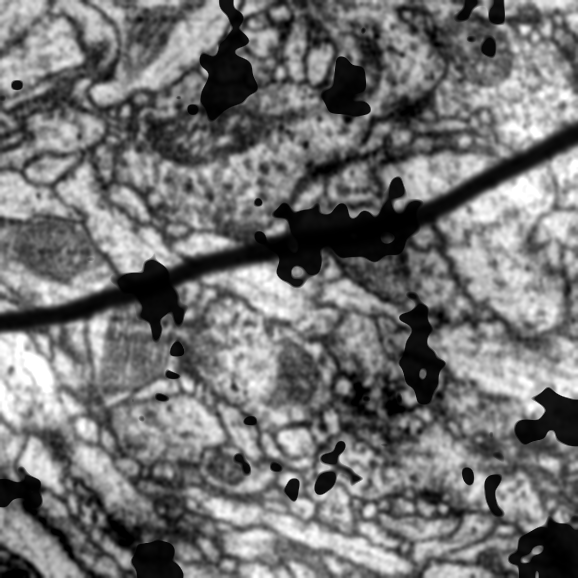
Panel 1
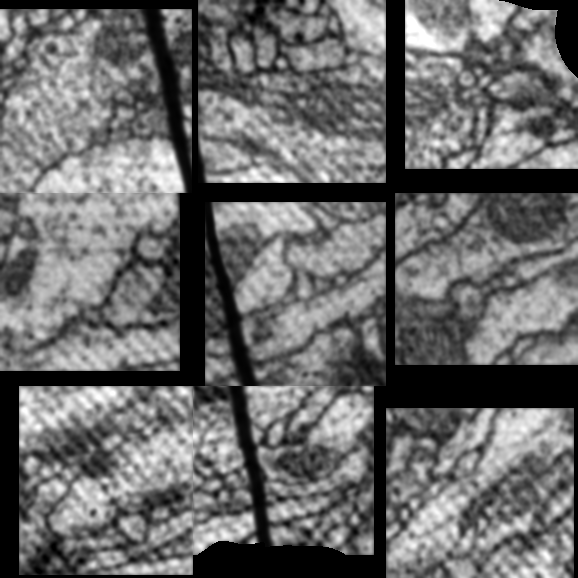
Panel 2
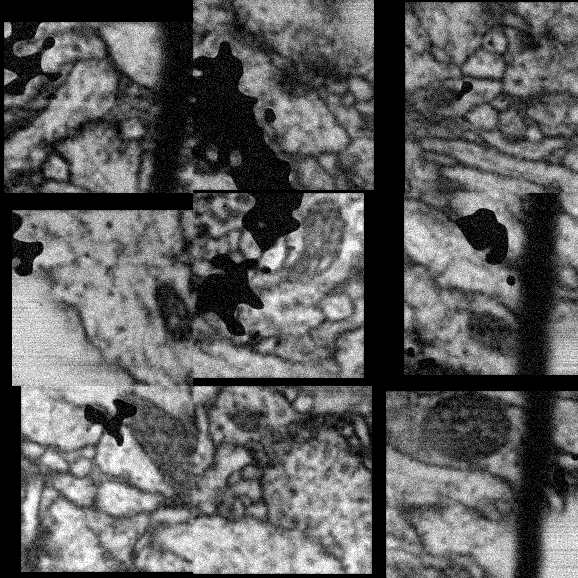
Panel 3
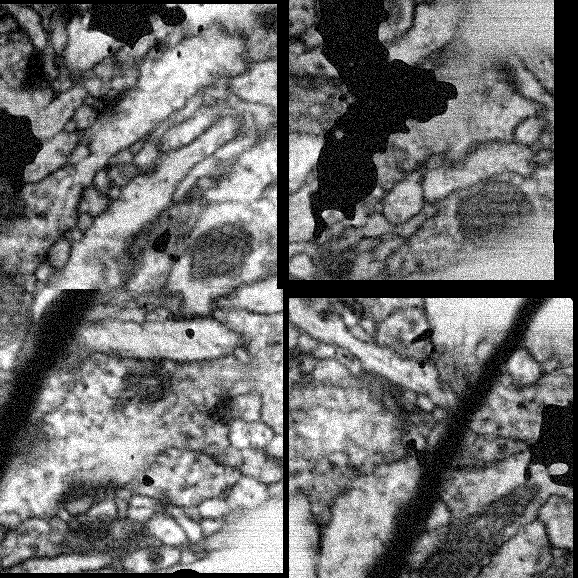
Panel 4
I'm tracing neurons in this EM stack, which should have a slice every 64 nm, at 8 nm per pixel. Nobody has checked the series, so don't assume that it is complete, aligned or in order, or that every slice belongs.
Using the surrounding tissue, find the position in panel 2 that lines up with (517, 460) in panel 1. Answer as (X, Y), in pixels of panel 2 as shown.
(82, 465)

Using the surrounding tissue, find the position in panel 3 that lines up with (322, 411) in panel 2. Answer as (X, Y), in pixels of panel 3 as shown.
(413, 47)

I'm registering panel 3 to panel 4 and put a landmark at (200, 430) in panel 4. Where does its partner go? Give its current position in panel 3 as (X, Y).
(535, 58)

